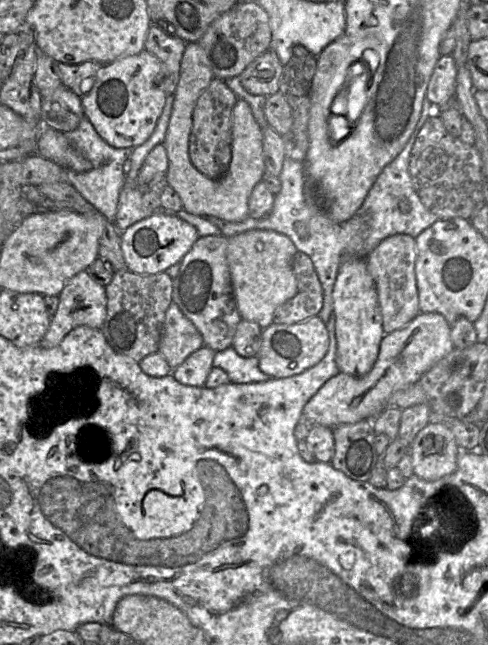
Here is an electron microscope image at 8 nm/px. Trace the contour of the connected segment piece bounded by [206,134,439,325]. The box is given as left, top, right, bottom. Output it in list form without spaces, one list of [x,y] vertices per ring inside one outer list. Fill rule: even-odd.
[[[412,134],[399,155],[384,168],[372,186],[360,213],[344,222],[336,222],[328,215],[326,205],[321,204],[321,195],[315,193],[315,185],[307,193],[307,175],[304,162],[287,158],[284,160],[279,175],[281,190],[274,198],[271,213],[263,219],[247,217],[242,222],[229,222],[217,217],[206,217],[217,226],[222,235],[230,238],[249,230],[271,230],[286,235],[297,250],[307,254],[313,262],[315,271],[323,288],[323,306],[318,317],[328,322],[333,312],[333,289],[341,263],[345,258],[364,258],[385,238],[395,234],[407,234],[416,238],[422,231],[430,227],[439,218],[431,213],[422,203],[409,173],[411,150],[418,134]],[[399,196],[406,196],[410,202],[410,211],[403,213],[398,207]],[[297,221],[309,226],[308,238],[301,238],[294,225]]]

